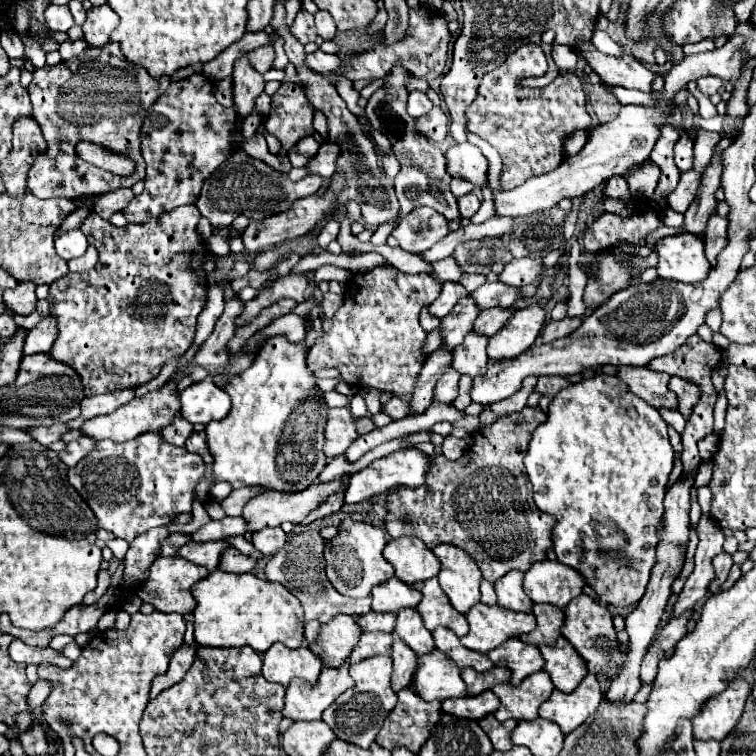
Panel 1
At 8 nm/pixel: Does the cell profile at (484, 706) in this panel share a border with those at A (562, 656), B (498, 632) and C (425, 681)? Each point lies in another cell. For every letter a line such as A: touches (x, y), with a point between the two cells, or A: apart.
A: apart
B: apart
C: touches (453, 697)

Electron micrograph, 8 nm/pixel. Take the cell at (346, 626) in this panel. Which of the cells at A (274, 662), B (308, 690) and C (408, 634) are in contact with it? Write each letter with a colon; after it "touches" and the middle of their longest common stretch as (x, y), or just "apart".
A: touches (315, 656)
B: touches (336, 666)
C: apart

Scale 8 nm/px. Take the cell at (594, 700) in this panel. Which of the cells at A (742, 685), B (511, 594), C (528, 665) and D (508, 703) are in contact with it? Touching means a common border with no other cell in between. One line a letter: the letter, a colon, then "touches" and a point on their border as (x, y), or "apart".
A: apart
B: apart
C: apart
D: touches (543, 702)

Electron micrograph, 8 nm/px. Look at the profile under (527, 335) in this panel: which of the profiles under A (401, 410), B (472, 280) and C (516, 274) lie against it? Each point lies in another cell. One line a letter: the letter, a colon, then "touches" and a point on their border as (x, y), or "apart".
A: apart
B: apart
C: apart

